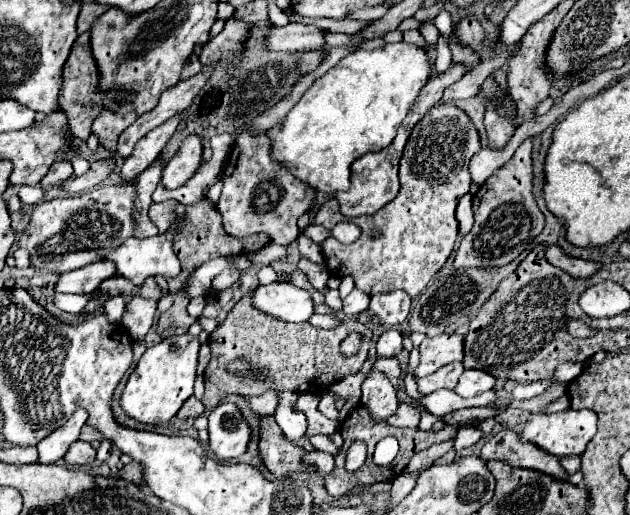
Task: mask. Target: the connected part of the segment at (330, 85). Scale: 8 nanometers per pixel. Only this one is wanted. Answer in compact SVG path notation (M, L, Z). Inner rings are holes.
M398 42L398 44L386 44L378 50L356 50L340 64L330 68L326 76L322 76L304 96L302 100L288 112L282 126L272 132L272 158L280 162L280 166L288 168L298 180L312 186L318 192L324 194L336 194L340 190L348 190L350 186L350 164L366 154L366 152L378 152L386 148L402 124L404 116L408 114L410 106L414 104L414 98L422 90L422 86L428 82L430 74L430 56L426 50Z

